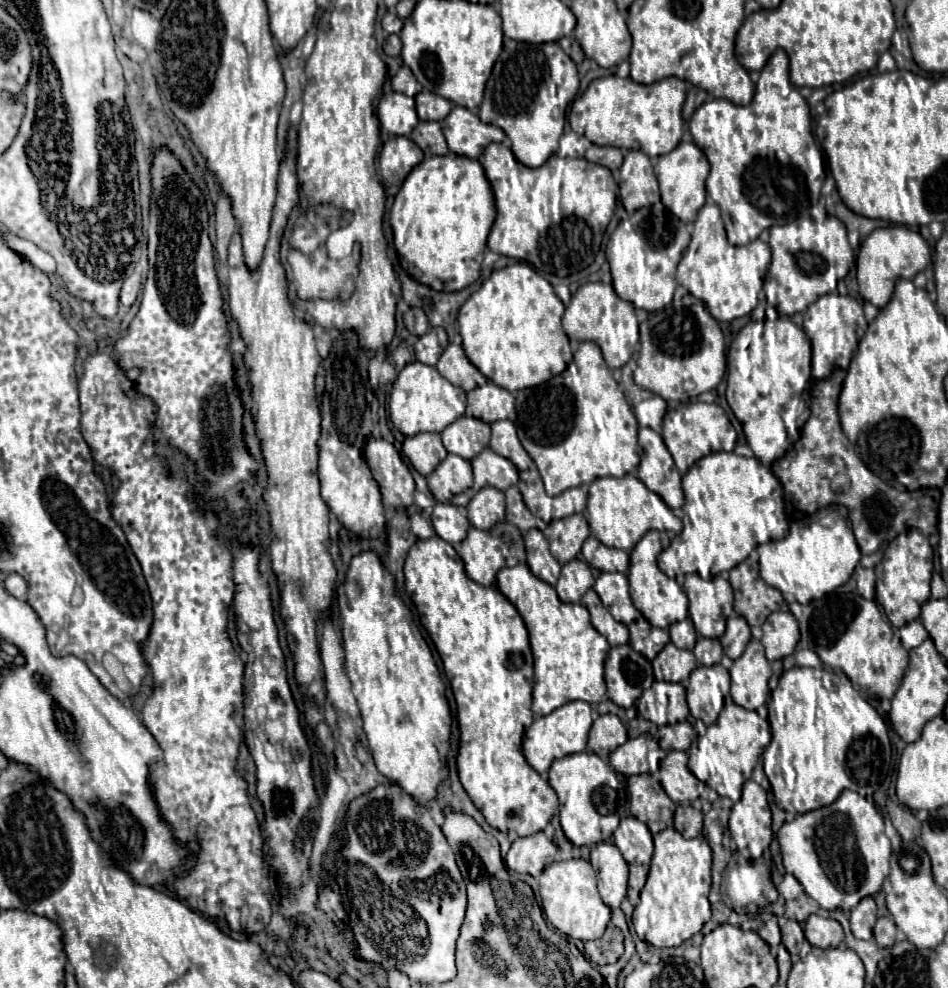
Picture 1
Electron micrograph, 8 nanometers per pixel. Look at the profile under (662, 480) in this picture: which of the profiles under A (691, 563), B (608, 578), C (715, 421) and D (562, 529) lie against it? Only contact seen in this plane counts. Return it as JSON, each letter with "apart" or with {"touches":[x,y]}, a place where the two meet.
{"A":{"touches":[682,491]},"B":"apart","C":{"touches":[669,452]},"D":"apart"}

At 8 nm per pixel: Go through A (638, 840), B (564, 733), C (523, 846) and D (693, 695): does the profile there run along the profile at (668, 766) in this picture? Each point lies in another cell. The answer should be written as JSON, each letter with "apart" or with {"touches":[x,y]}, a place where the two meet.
{"A":"apart","B":"apart","C":"apart","D":"apart"}

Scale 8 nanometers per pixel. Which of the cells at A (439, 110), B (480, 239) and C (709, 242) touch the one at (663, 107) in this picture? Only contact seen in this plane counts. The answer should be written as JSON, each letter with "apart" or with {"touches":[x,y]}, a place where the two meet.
{"A":"apart","B":"apart","C":"apart"}

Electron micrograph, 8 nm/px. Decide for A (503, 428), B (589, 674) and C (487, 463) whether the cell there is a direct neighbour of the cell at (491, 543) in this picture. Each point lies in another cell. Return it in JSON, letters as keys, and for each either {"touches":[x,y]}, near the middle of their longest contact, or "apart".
{"A":"apart","B":{"touches":[506,567]},"C":"apart"}

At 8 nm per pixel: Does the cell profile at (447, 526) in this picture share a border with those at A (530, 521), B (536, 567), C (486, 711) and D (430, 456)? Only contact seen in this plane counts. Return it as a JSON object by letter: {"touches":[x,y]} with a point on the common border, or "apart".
{"A":"apart","B":"apart","C":{"touches":[446,540]},"D":"apart"}

